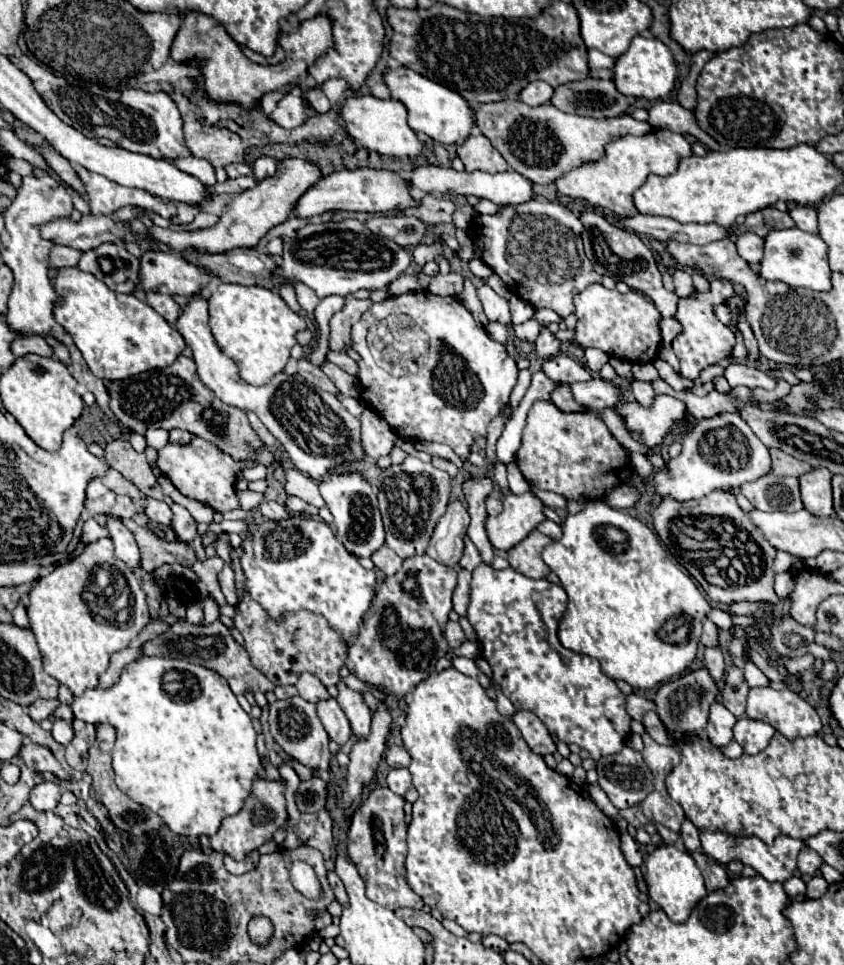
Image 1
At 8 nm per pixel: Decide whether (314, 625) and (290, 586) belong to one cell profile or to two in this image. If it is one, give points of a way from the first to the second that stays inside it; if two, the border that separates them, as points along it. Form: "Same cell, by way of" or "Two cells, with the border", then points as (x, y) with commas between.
Two cells, with the border (280, 622), (285, 614), (309, 611), (316, 615), (321, 615), (327, 620), (328, 625), (331, 625), (331, 628), (335, 629), (340, 637)

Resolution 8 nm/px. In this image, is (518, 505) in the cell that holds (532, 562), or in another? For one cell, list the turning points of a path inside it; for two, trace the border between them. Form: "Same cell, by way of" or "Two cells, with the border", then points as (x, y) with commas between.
Two cells, with the border (504, 553), (508, 551), (508, 549), (512, 549), (514, 545), (520, 543), (520, 541), (522, 541), (522, 539), (525, 539), (534, 529), (537, 529)

